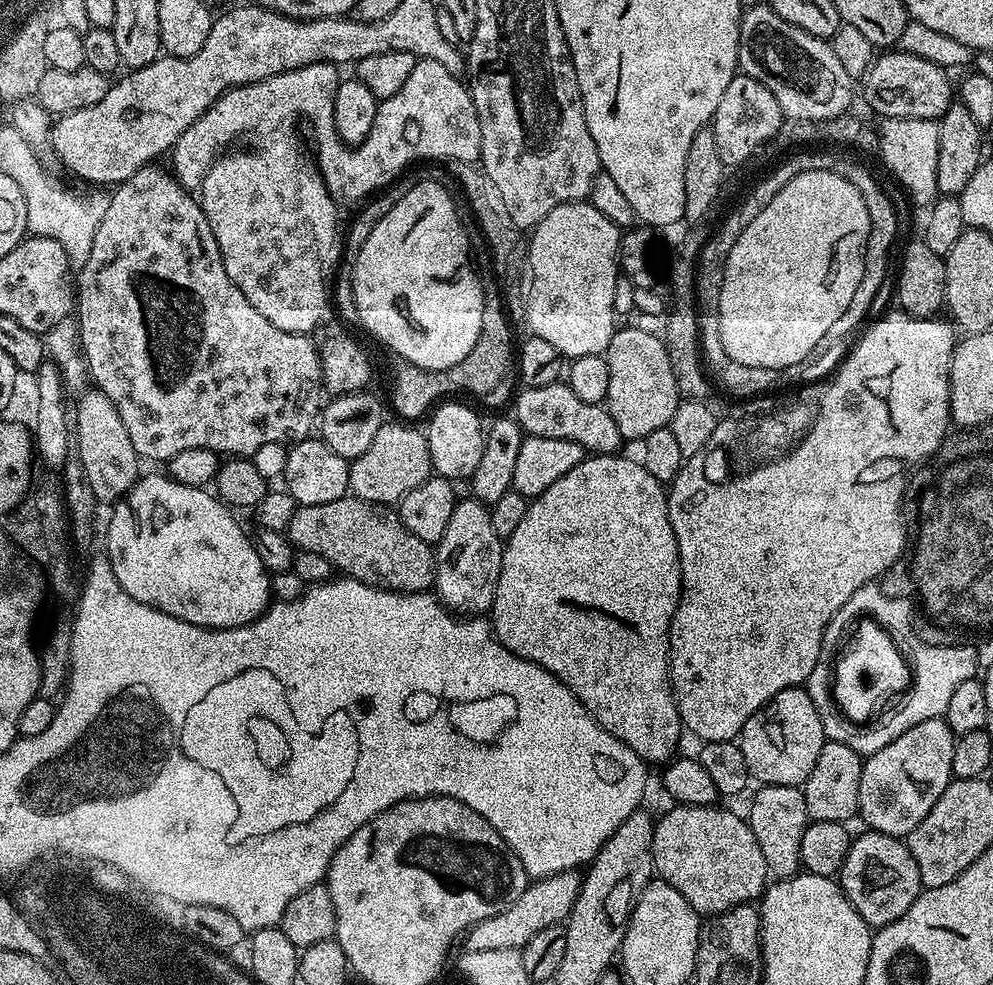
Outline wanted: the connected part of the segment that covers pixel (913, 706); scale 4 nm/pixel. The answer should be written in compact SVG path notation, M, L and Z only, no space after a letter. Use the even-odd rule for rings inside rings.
M873 582L854 590L854 594L850 594L850 602L845 602L839 608L838 614L830 618L822 638L820 657L814 670L810 670L810 678L806 681L810 702L814 702L814 710L818 710L818 718L822 718L825 737L834 742L842 742L842 746L850 746L850 750L857 752L861 758L874 755L878 750L882 750L882 746L890 746L890 742L894 742L894 738L901 736L910 726L918 726L918 722L943 717L946 706L950 706L950 698L954 695L954 690L958 690L962 682L971 680L977 675L974 649L967 648L964 644L956 644L951 648L948 644L927 644L926 641L919 640L912 633L911 606L896 596L887 596L879 588L880 586L879 583ZM861 618L876 620L899 641L905 653L912 652L912 656L910 655L911 685L903 697L904 705L885 724L876 724L873 728L848 720L841 715L841 710L833 696L834 661L842 648L840 635L844 632L844 620L856 622Z

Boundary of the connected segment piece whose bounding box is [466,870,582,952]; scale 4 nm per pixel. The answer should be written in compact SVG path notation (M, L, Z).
M573 870L570 872L559 872L553 876L545 876L542 880L532 880L518 898L518 902L514 902L506 910L486 918L468 929L466 933L466 941L468 940L468 945L466 945L467 951L510 950L511 948L520 950L523 949L526 942L530 942L530 938L534 938L534 934L538 934L538 930L546 930L546 926L564 924L567 921L568 915L571 914L574 902L580 893L581 879L581 873Z

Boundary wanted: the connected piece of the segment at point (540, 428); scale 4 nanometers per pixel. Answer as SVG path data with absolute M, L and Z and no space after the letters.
M564 382L520 390L516 396L514 419L520 431L529 436L578 442L592 454L616 454L621 451L622 437L607 407L582 402L582 398L578 398L578 394L574 394L574 390L570 390Z

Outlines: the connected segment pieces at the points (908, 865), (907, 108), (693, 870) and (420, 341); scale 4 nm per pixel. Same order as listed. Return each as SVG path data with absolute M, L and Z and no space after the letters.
M864 830L861 836L853 839L846 862L838 873L838 883L844 897L873 929L884 928L902 918L922 891L918 862L914 862L907 843L895 836L871 830Z
M903 50L885 51L873 59L862 77L864 100L880 118L939 121L954 103L954 84L944 72L947 71L941 65L921 56Z
M676 804L655 821L652 830L652 866L655 875L665 880L701 917L711 918L739 904L759 901L770 883L770 873L762 849L743 815L721 806Z
M424 180L421 184L413 183L405 196L403 196L395 206L370 230L370 238L362 242L362 250L358 250L356 263L351 265L352 272L352 300L356 303L356 316L360 319L360 324L376 340L381 340L392 352L400 355L399 359L406 364L413 364L426 370L435 372L447 372L458 362L474 350L474 342L478 342L478 334L482 330L482 310L484 309L484 297L486 288L480 285L480 276L472 269L472 260L468 257L468 236L464 233L464 224L460 221L460 216L456 213L456 204L452 201L452 196L440 184L435 184L432 180Z

